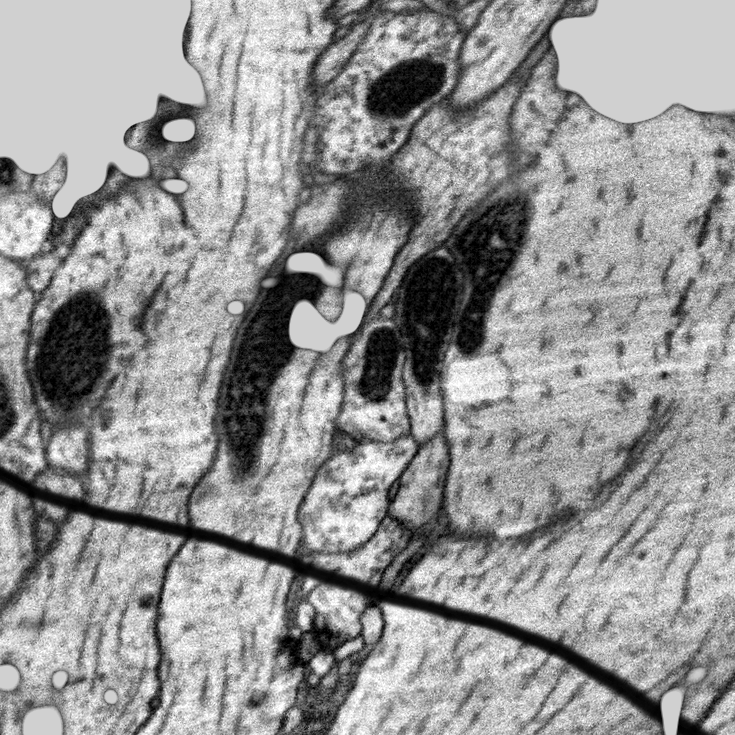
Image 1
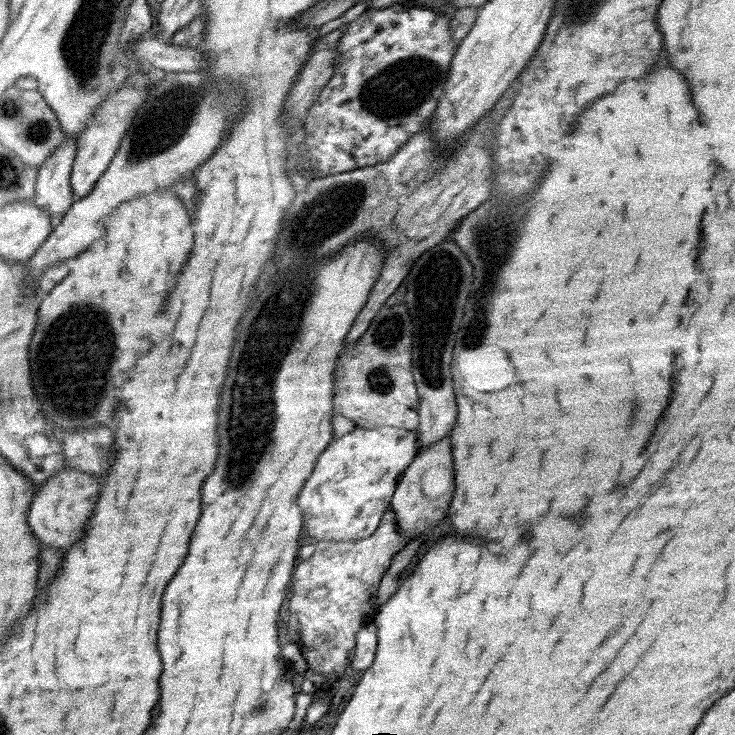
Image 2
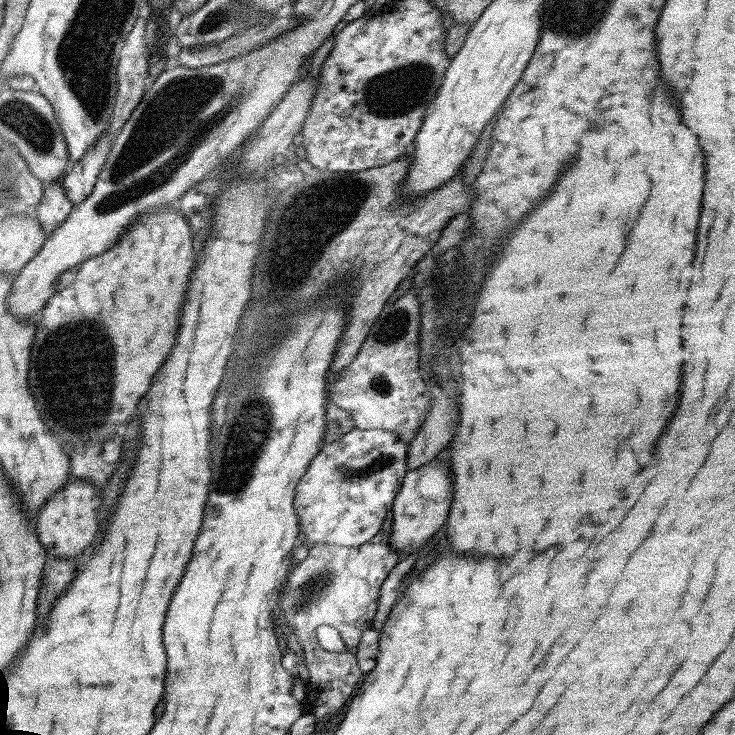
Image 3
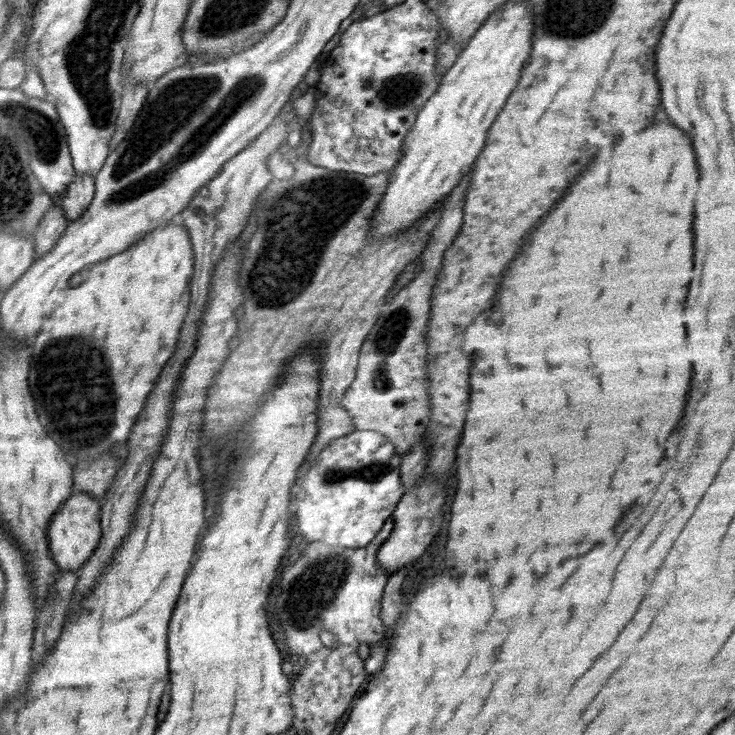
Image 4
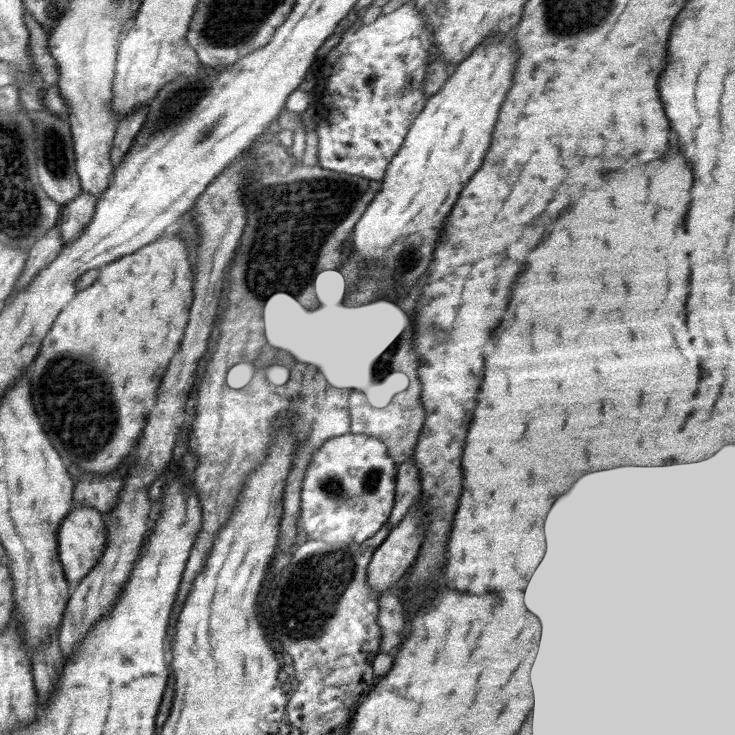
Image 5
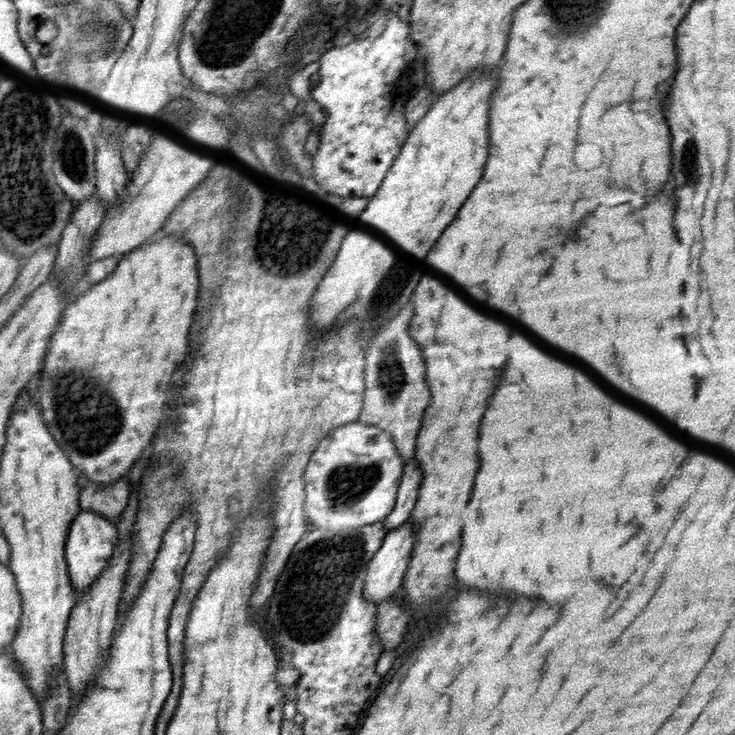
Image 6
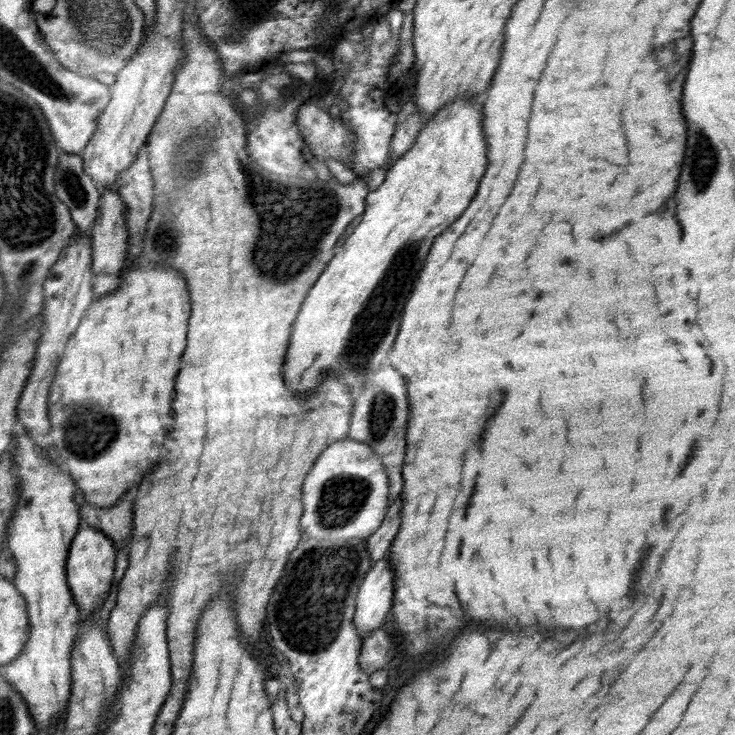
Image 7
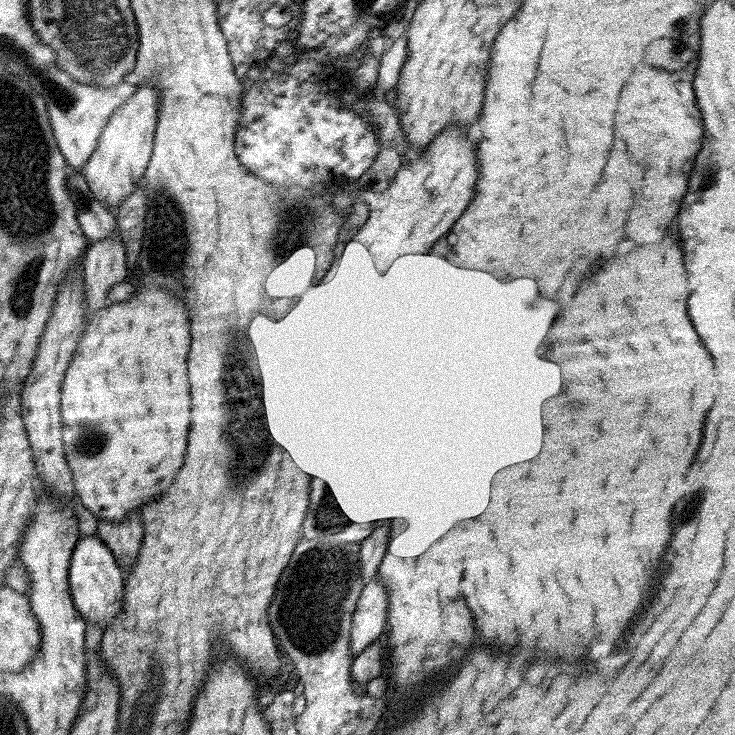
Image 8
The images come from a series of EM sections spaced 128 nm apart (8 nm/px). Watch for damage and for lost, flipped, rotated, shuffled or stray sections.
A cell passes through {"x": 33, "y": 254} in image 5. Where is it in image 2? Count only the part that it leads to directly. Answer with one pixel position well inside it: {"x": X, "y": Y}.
{"x": 53, "y": 191}

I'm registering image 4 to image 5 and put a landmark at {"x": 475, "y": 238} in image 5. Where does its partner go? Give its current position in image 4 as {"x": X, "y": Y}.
{"x": 475, "y": 238}

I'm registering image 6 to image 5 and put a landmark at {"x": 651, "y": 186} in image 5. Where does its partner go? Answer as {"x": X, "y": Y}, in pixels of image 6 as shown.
{"x": 646, "y": 196}

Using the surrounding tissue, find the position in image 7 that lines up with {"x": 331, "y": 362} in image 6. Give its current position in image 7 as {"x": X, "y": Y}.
{"x": 322, "y": 379}

